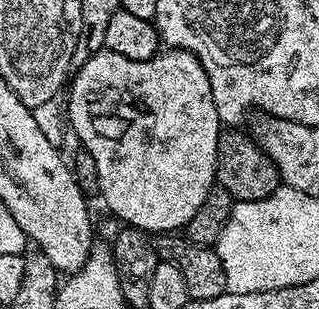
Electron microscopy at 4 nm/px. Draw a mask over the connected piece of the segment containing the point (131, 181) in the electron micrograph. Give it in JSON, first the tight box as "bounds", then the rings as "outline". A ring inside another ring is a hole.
{"bounds":[66,47,222,235],"outline":[[[171,47],[165,48],[163,51],[156,54],[156,56],[146,59],[145,61],[135,61],[134,59],[126,59],[126,55],[118,55],[118,51],[110,51],[109,49],[102,48],[96,52],[90,59],[86,59],[84,65],[79,66],[71,74],[70,84],[66,89],[66,97],[68,93],[68,105],[66,103],[66,121],[72,129],[76,132],[76,137],[80,140],[79,144],[86,151],[90,151],[90,155],[94,155],[94,163],[98,166],[98,183],[100,184],[99,196],[104,197],[104,201],[108,204],[108,209],[117,217],[118,220],[124,221],[125,226],[143,230],[148,235],[168,235],[173,231],[183,230],[190,223],[190,219],[194,219],[194,214],[198,212],[198,207],[202,207],[202,202],[206,200],[206,195],[210,195],[212,186],[216,184],[216,156],[218,155],[218,135],[222,132],[222,126],[220,123],[220,116],[218,115],[218,107],[214,107],[214,95],[210,91],[210,79],[206,75],[206,71],[202,67],[202,63],[195,57],[194,54],[186,52],[184,49],[173,49]]]}

